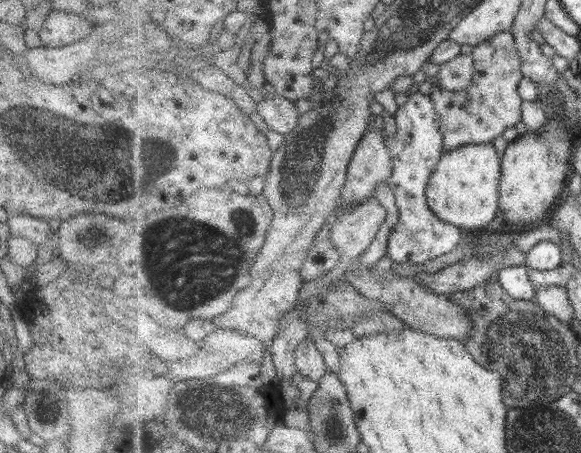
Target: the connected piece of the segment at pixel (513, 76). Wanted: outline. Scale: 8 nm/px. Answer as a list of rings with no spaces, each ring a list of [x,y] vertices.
[[[512,31],[497,34],[475,46],[472,56],[476,70],[473,86],[461,92],[449,92],[439,87],[432,90],[431,98],[441,117],[445,152],[470,144],[492,143],[507,127],[522,120],[524,99],[519,95],[519,83],[525,77]]]

